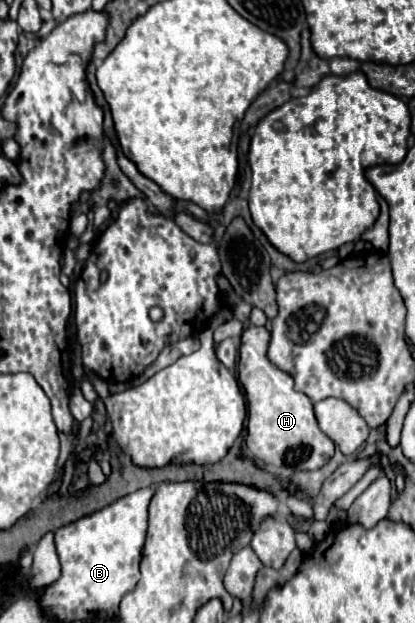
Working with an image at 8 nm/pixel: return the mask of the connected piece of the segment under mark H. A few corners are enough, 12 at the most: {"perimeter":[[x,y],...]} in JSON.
{"perimeter":[[245,327],[237,371],[247,447],[285,473],[321,469],[335,443],[311,399]]}

